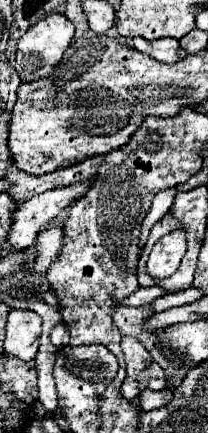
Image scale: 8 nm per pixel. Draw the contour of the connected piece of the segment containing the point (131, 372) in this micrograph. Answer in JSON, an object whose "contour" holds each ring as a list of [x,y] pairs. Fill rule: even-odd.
{"contour":[[[122,337],[122,351],[126,357],[126,381],[122,385],[122,397],[132,401],[140,395],[140,387],[160,391],[166,387],[164,369],[152,359],[144,345],[136,337]]]}

